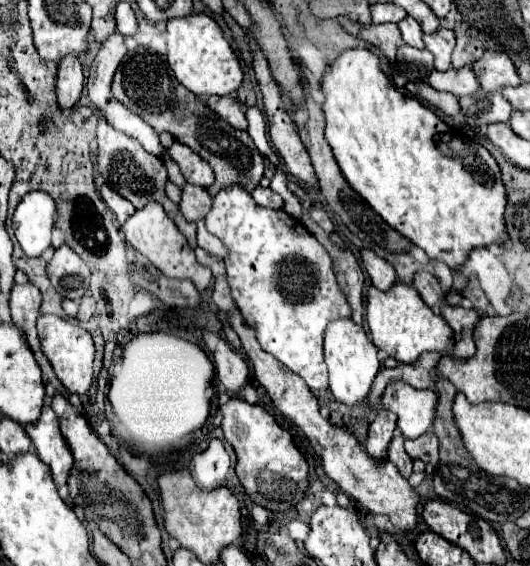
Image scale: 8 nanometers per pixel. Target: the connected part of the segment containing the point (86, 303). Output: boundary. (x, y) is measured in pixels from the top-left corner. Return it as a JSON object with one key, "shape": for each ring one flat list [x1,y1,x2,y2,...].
{"shape":[[85,295,85,297,81,299,81,309,79,309,77,319,79,319,79,321,89,321,89,319,93,317,93,313,95,313,95,299,89,297,89,295]]}

